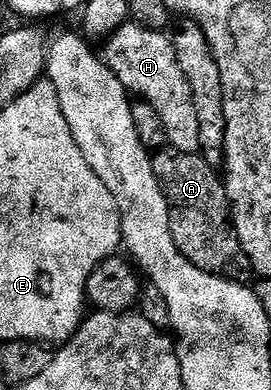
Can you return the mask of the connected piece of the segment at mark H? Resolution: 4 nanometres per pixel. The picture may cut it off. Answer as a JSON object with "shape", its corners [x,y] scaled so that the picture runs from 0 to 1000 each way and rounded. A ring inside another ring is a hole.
{"shape":[[[465,59],[399,97],[391,115],[395,126],[380,133],[391,167],[487,246],[565,269],[590,287],[620,369],[668,392],[731,395],[742,369],[749,372],[731,287],[697,208],[661,172],[635,92],[613,90],[590,74]]]}

